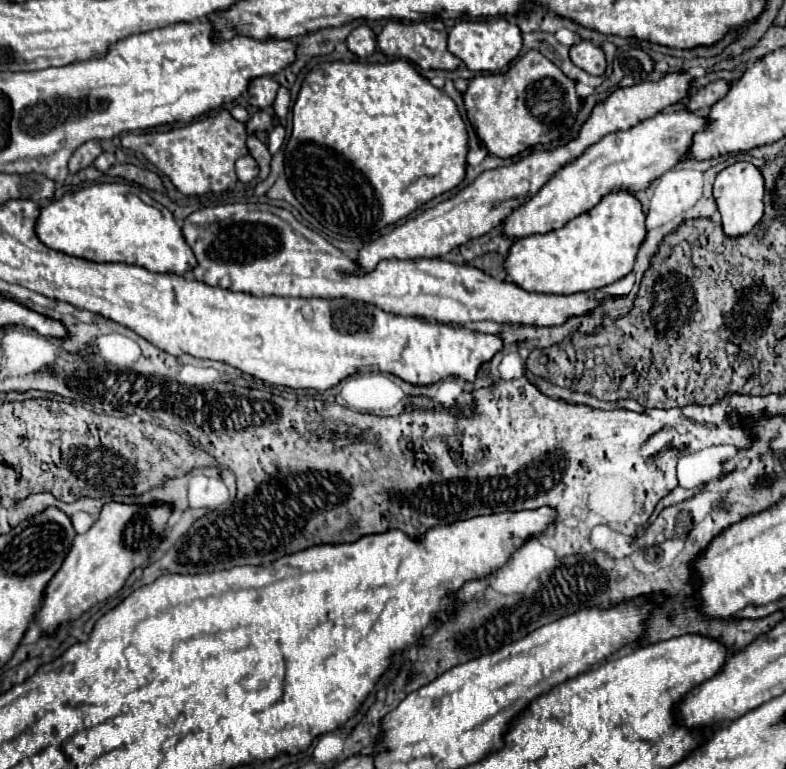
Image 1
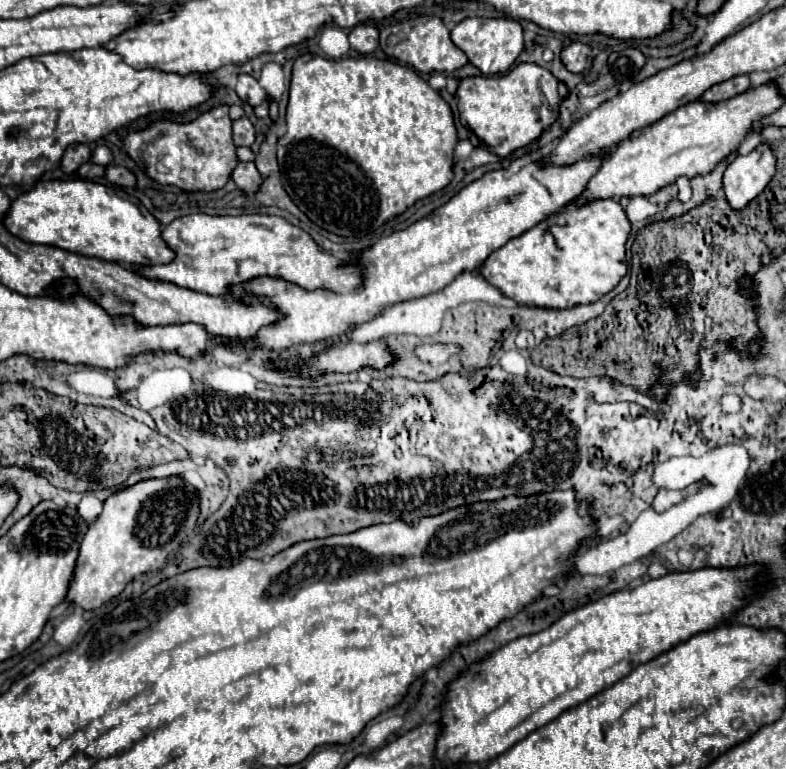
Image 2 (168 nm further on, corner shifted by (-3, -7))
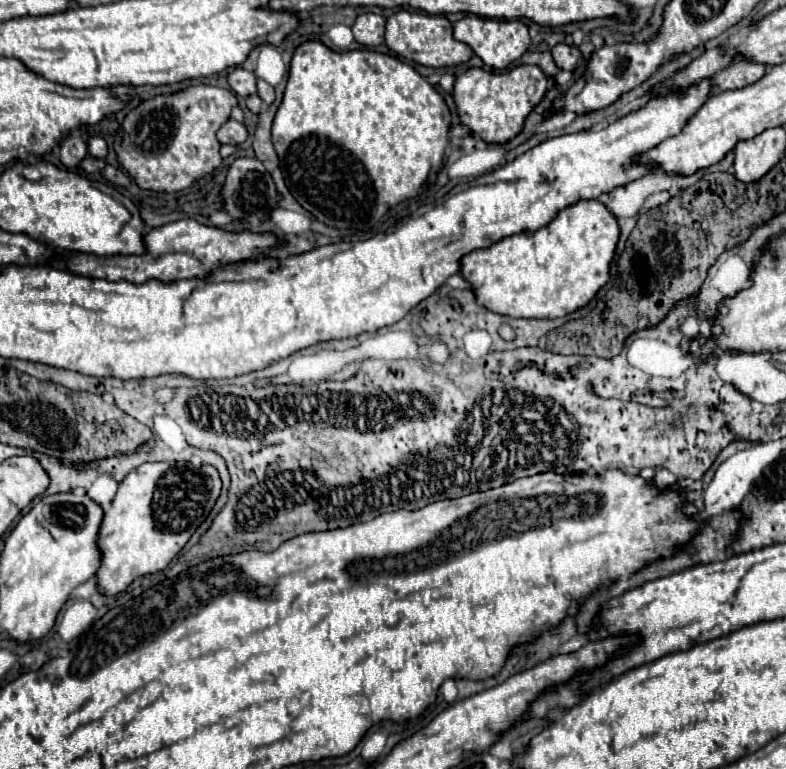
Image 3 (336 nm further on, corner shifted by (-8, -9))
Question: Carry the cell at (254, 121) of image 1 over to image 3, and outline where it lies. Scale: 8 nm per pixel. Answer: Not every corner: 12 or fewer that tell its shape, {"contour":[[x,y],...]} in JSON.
{"contour":[[224,122],[216,132],[222,144],[238,146],[248,138],[244,124]]}

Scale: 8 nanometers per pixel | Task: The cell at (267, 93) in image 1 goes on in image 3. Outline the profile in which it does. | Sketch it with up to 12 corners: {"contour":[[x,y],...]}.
{"contour":[[234,68],[228,84],[242,98],[256,94],[256,74]]}

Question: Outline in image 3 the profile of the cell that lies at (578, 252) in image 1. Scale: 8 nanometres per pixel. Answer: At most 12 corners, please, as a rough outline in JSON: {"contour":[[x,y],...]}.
{"contour":[[598,200],[460,258],[476,302],[558,318],[610,278]]}

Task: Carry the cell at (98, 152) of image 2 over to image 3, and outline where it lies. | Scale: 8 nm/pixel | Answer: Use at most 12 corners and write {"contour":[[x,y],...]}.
{"contour":[[100,136],[88,140],[88,154],[106,158],[108,146]]}

